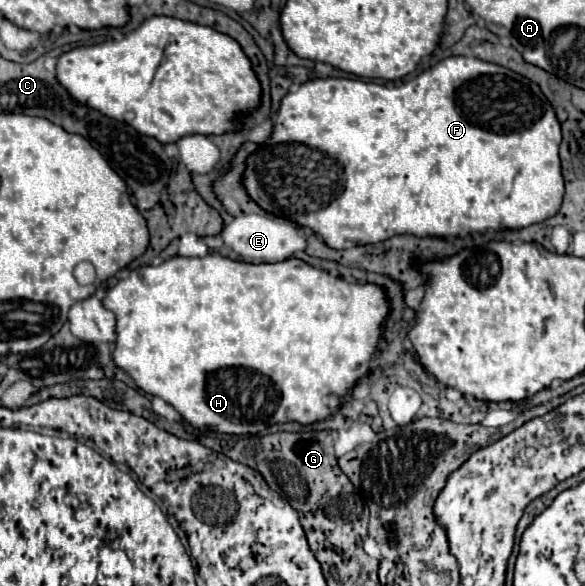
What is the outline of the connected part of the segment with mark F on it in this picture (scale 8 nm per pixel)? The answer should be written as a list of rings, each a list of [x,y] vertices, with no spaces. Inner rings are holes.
[[[450,56],[440,60],[436,66],[422,70],[412,80],[404,80],[396,86],[364,82],[356,78],[316,78],[304,82],[296,92],[288,92],[282,98],[270,138],[260,144],[258,150],[246,160],[242,186],[262,210],[274,216],[284,214],[288,216],[286,220],[310,228],[334,250],[344,250],[356,244],[376,244],[394,234],[464,236],[480,234],[488,228],[498,230],[502,224],[506,228],[526,228],[530,224],[548,220],[554,216],[554,212],[558,212],[558,204],[562,204],[562,170],[558,160],[560,140],[562,134],[554,116],[554,108],[550,108],[548,100],[542,96],[542,90],[534,82],[498,64],[490,64],[472,56]]]

